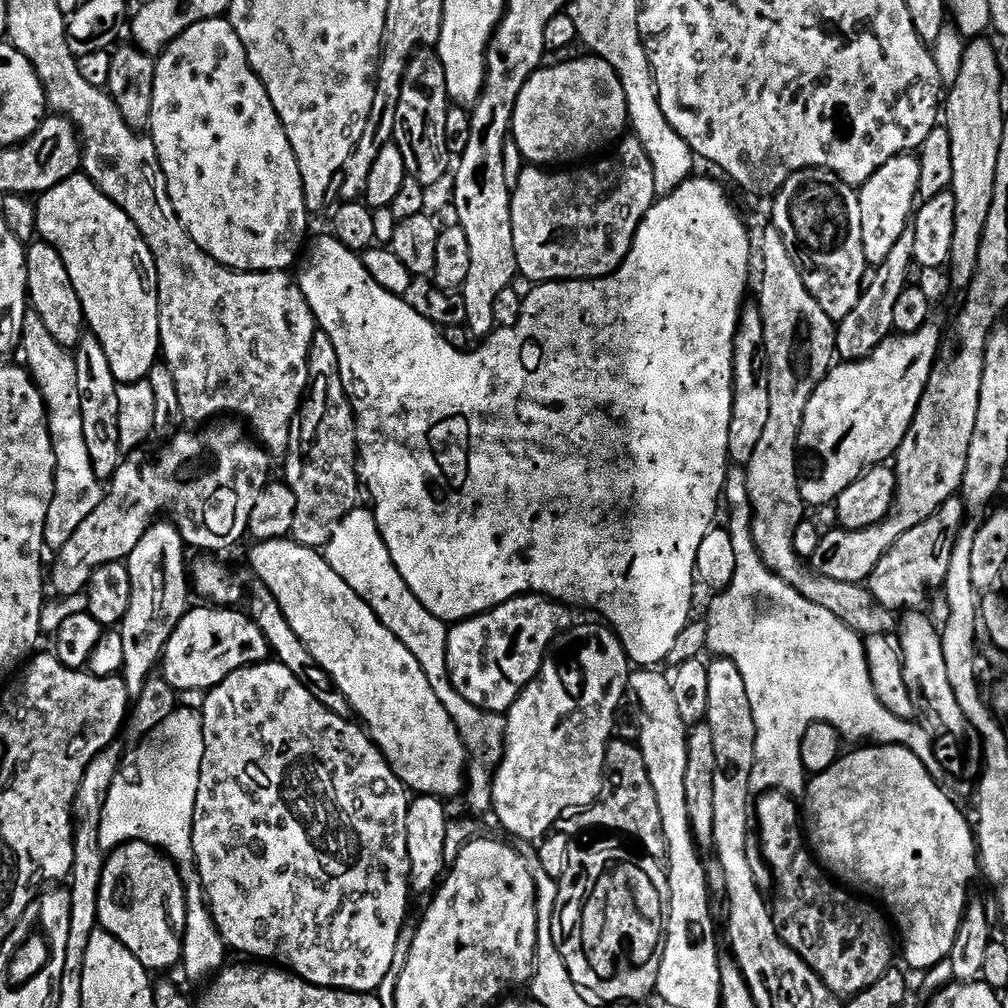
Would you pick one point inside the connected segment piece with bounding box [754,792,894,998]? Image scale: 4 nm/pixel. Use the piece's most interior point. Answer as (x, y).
(846, 942)

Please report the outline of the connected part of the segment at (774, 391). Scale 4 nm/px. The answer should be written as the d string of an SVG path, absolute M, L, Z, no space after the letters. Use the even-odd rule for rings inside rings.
M783 246L764 256L764 277L760 280L762 326L765 328L765 346L768 355L768 385L770 386L770 418L762 439L754 450L754 458L747 464L748 493L752 503L752 540L760 552L764 565L782 578L802 598L830 610L834 618L846 622L861 637L887 636L897 627L897 617L870 594L864 584L834 582L834 578L820 576L794 550L794 530L806 519L806 505L800 493L798 467L798 434L802 414L810 394L826 378L834 366L836 354L837 321L831 320L818 306L814 294L806 290L800 268L792 261Z

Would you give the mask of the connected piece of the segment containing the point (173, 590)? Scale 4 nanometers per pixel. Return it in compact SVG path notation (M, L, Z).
M158 520L148 528L125 561L130 571L130 607L118 631L122 646L125 647L120 676L129 699L135 700L141 696L145 683L153 675L154 666L157 667L163 657L166 642L190 606L190 576L185 553L184 539L175 524L168 520Z

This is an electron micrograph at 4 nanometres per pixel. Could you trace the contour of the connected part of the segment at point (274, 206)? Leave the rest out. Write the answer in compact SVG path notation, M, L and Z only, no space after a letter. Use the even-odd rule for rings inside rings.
M221 18L198 22L198 26L190 26L186 34L174 38L174 42L170 42L170 46L159 53L154 74L154 106L150 135L158 150L162 174L166 174L168 180L170 202L182 226L186 226L186 234L190 234L190 238L198 242L198 246L206 255L214 258L222 266L232 269L233 272L283 272L291 269L292 263L292 267L297 263L306 244L304 235L308 232L308 215L310 215L302 190L302 174L298 170L298 158L294 158L290 138L286 138L286 130L278 118L278 110L274 110L274 102L270 102L270 94L266 94L266 86L260 80L260 76L254 74L248 61L246 46L242 46L242 38L238 38L229 20Z

